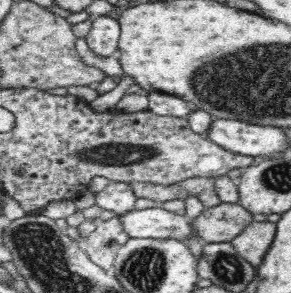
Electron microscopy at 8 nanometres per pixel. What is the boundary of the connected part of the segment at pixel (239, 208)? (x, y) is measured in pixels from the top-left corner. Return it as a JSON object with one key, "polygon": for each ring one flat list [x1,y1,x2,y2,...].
{"polygon":[[238,202,205,208,191,224,206,243,231,242,252,221,253,214]]}

